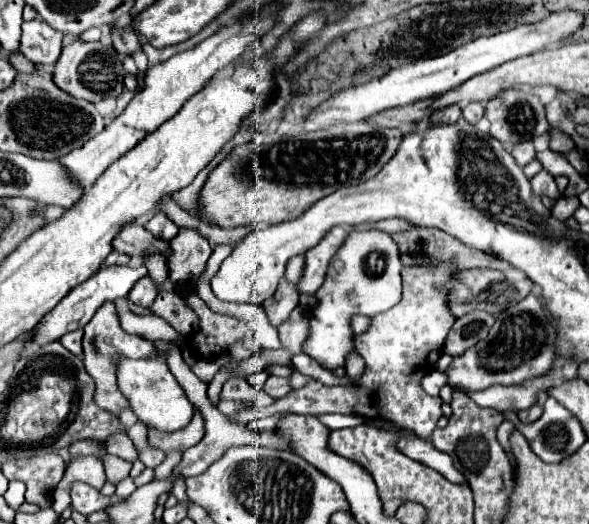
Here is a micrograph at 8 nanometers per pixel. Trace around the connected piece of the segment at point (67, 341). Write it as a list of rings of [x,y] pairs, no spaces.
[[[73,330],[71,334],[65,334],[59,342],[61,342],[69,352],[81,356],[81,354],[83,354],[83,350],[81,350],[81,338],[83,338],[83,330]]]

